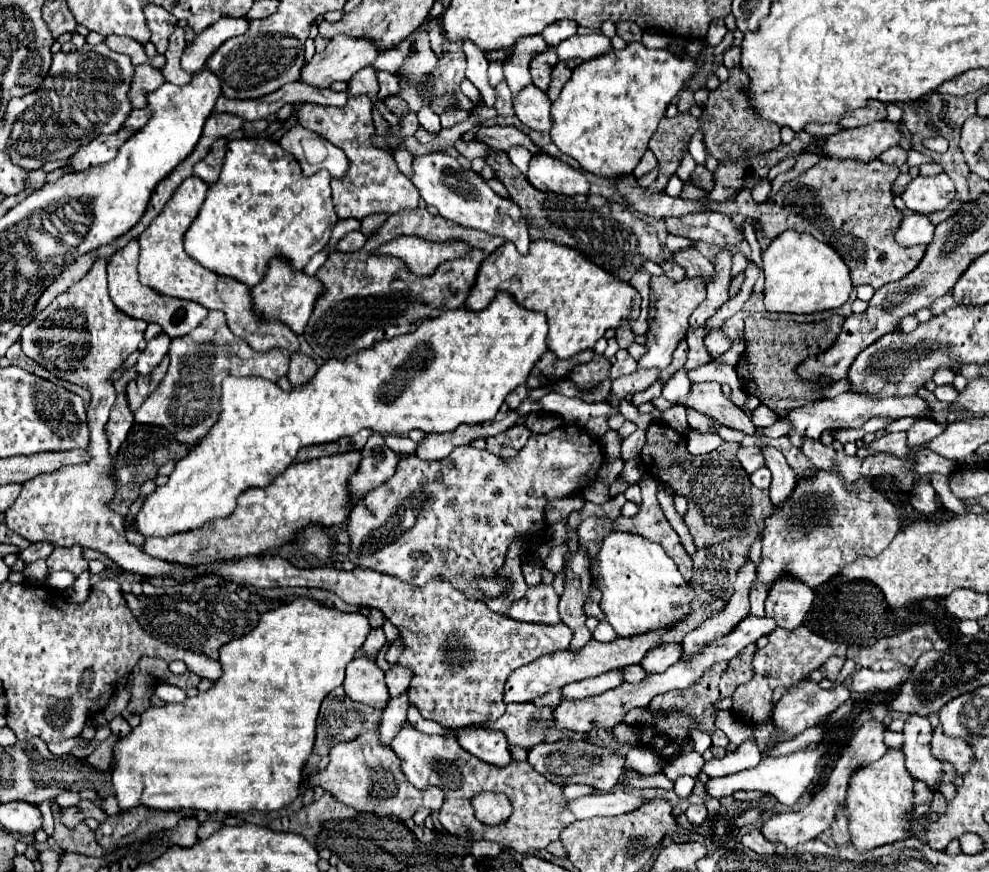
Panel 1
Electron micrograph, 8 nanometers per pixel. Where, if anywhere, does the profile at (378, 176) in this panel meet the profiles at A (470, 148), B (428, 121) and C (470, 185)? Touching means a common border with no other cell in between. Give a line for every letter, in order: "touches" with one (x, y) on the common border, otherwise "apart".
A: apart
B: apart
C: touches (415, 188)

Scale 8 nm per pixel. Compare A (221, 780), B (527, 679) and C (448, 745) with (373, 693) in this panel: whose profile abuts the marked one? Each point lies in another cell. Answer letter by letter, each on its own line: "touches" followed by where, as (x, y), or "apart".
A: touches (345, 671)
B: apart
C: apart

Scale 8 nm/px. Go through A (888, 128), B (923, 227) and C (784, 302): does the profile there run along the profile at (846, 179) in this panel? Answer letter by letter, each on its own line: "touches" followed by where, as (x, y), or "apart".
A: touches (852, 158)
B: touches (900, 244)
C: touches (823, 242)

